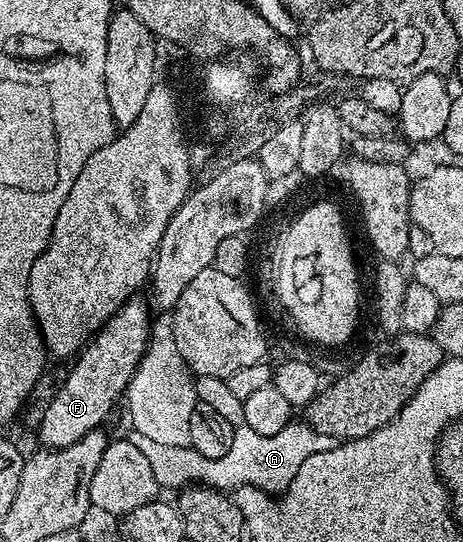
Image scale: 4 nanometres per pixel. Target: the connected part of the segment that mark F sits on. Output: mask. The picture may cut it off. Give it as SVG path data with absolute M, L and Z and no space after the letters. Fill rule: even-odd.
M139 300L126 301L74 358L75 366L66 370L63 385L56 391L53 403L46 408L45 417L37 428L40 446L64 449L79 441L89 431L100 428L115 400L124 396L147 346L147 338L151 336L153 317L148 302Z

